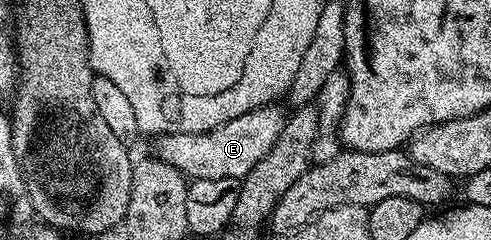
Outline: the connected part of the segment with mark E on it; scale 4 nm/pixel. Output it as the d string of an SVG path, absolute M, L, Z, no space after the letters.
M276 103L264 104L262 108L256 108L247 114L230 116L227 122L214 124L213 128L206 132L192 132L191 134L183 134L180 132L179 134L162 136L156 141L156 159L175 166L175 170L179 170L186 178L192 178L193 180L231 178L232 180L240 182L240 180L252 170L255 166L255 162L259 162L269 153L271 146L275 146L275 142L283 130L287 116L286 113L281 113L277 107L278 105Z

